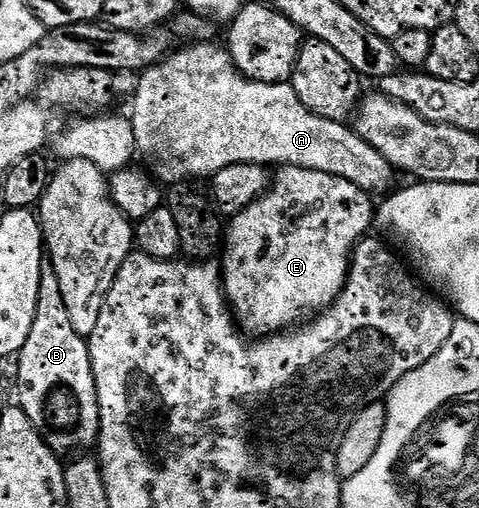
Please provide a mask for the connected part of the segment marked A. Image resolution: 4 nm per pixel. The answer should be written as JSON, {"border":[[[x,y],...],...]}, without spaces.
{"border":[[[209,42],[182,45],[182,50],[174,49],[168,57],[140,75],[141,83],[133,98],[131,121],[138,151],[145,156],[144,165],[158,183],[208,179],[235,164],[255,164],[266,168],[298,166],[327,172],[331,176],[346,178],[373,196],[377,196],[380,190],[390,189],[388,186],[395,177],[393,167],[380,152],[357,135],[356,129],[344,122],[332,122],[313,114],[299,100],[292,85],[272,86],[251,81],[238,70],[228,49],[220,50],[213,45]]]}

